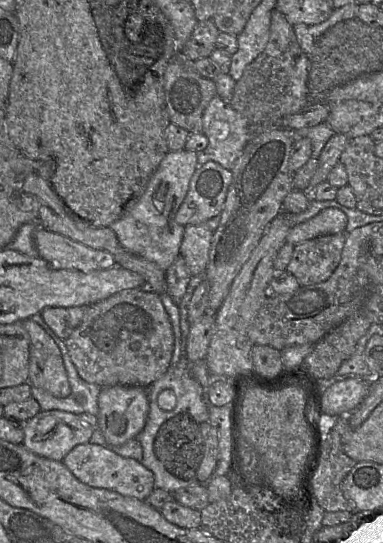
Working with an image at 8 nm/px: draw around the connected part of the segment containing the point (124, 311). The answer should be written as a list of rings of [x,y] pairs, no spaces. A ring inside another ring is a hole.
[[[147,289],[124,290],[90,305],[81,324],[65,340],[79,376],[102,388],[149,386],[168,370],[174,342],[172,323],[160,294]]]

